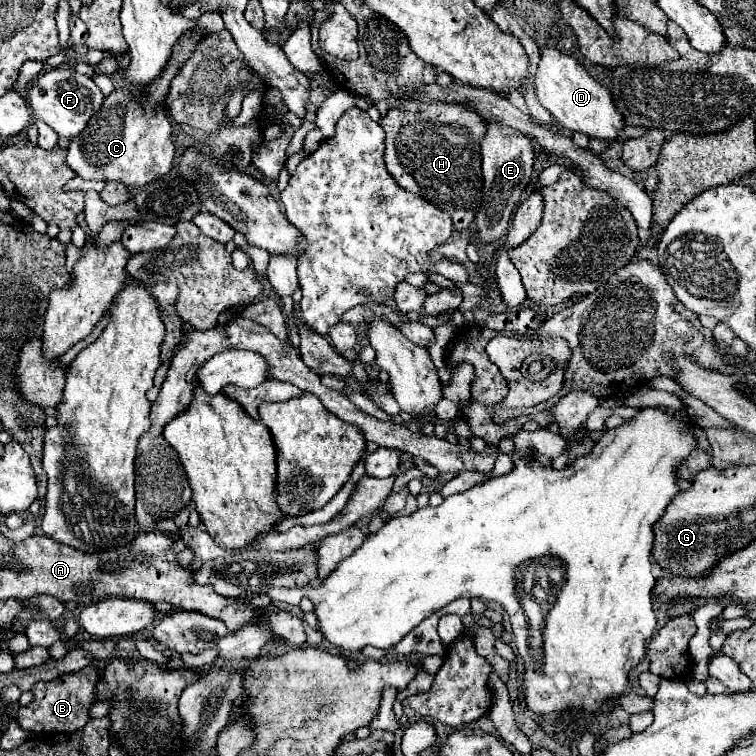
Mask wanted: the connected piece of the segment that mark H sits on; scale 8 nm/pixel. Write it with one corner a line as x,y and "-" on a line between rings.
411,99
401,107
391,107
379,125
385,129
385,161
395,181
439,205
451,215
453,229
465,231
483,201
479,141
487,133
487,121
469,103

